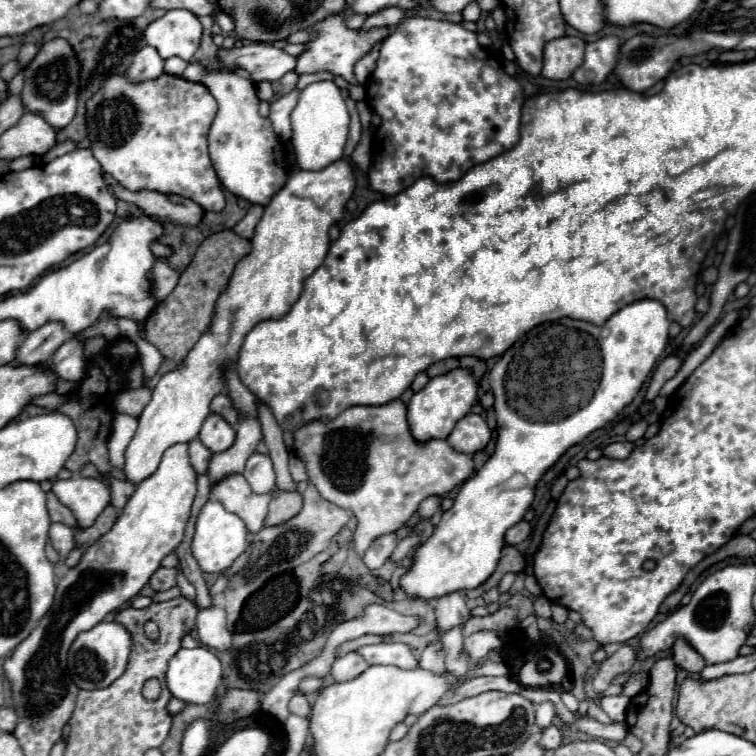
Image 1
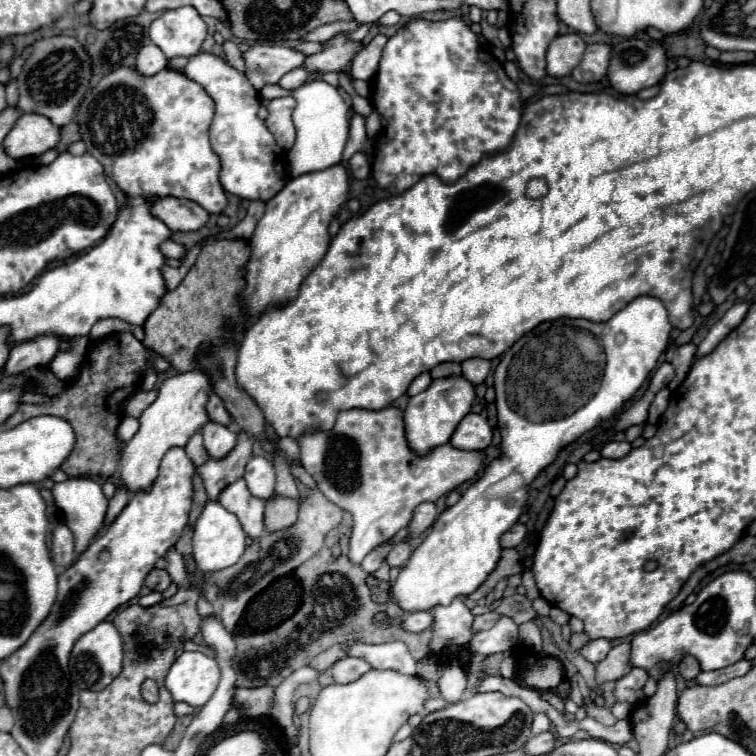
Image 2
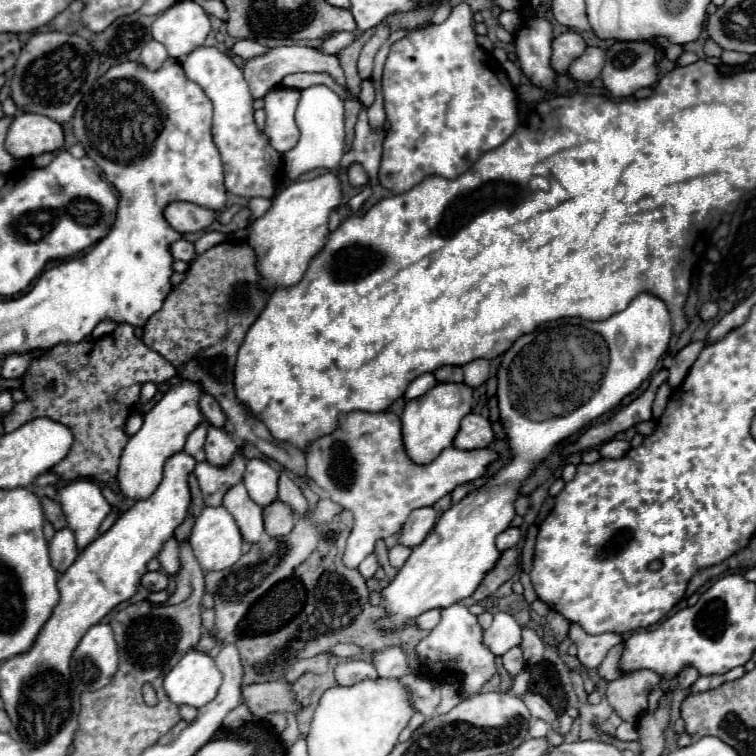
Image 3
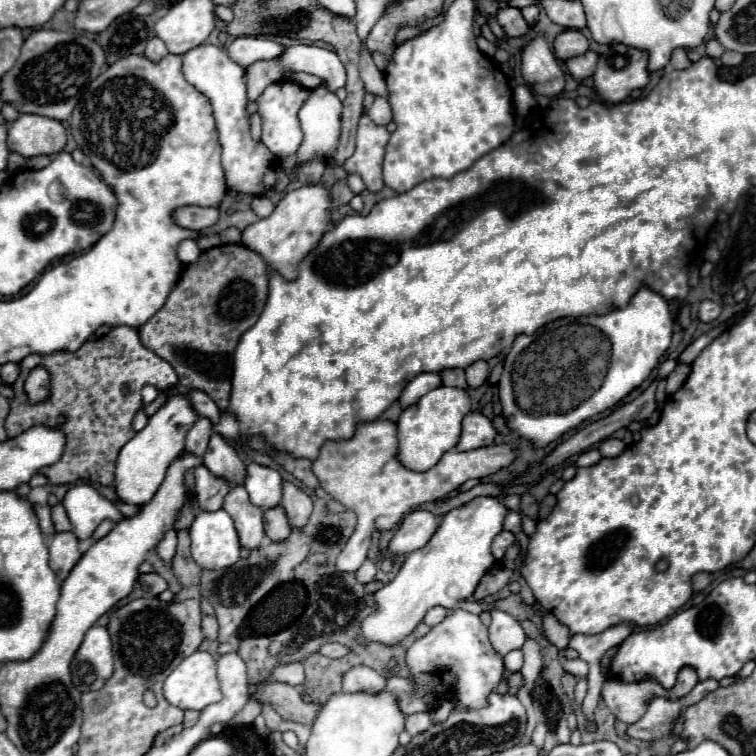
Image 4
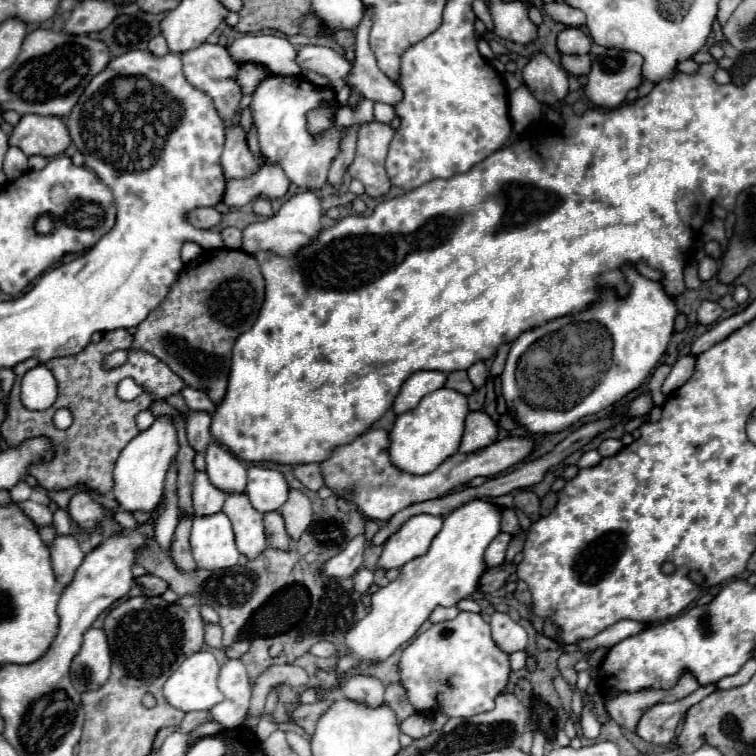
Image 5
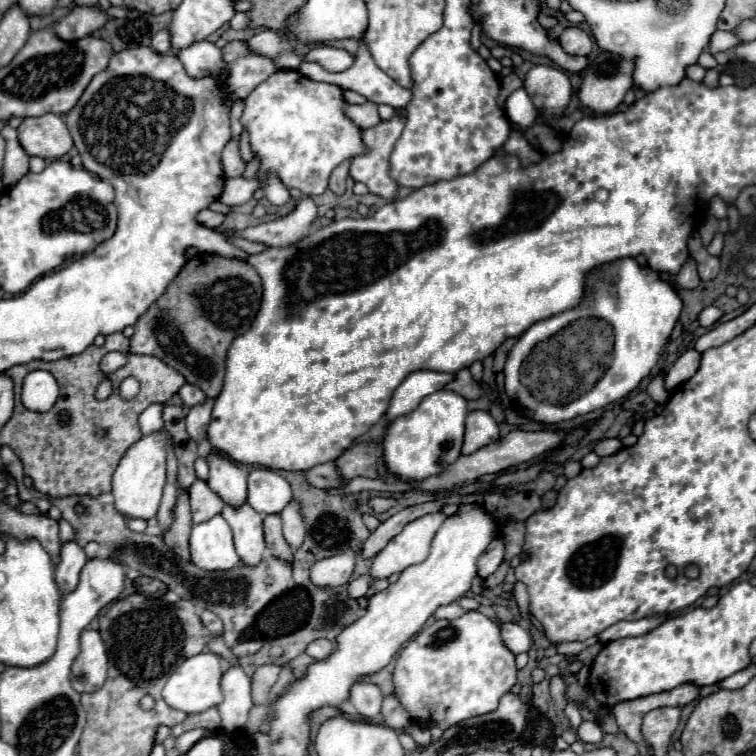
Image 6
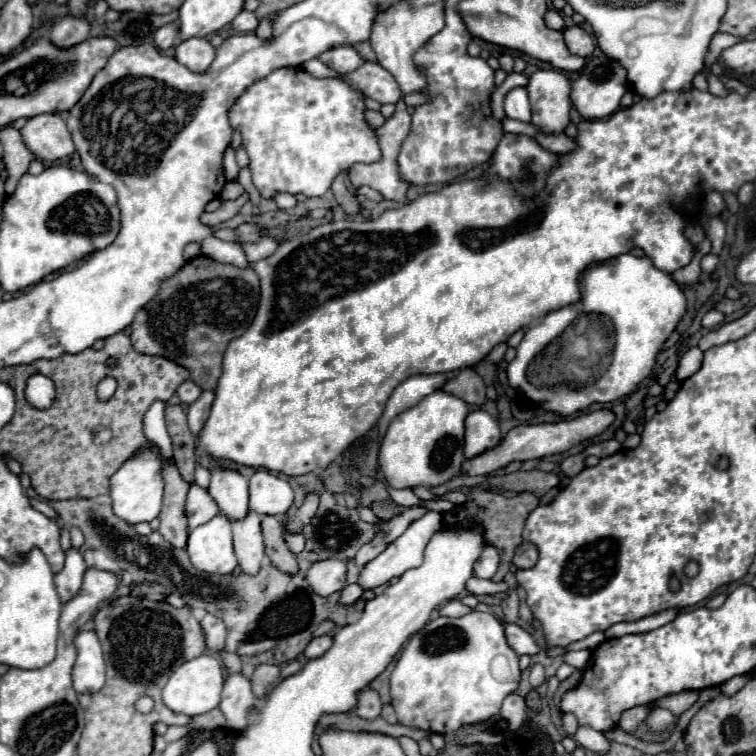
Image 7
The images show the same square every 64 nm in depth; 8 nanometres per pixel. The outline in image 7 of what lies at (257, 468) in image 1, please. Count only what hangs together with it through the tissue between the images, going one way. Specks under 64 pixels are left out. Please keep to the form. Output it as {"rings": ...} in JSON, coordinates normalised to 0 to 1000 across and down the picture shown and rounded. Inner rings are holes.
{"rings":[[[339,622],[331,630],[331,675],[341,680],[370,683],[386,669],[386,643],[354,622]]]}

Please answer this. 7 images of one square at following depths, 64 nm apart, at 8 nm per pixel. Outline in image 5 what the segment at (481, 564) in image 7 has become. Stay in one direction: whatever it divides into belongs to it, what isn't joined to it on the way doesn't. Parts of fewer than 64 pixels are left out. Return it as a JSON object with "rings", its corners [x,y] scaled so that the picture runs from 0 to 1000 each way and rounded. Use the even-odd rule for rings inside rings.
{"rings":[[[661,704],[661,706],[651,714],[651,720],[648,720],[646,728],[643,728],[643,746],[646,746],[646,751],[661,749],[661,746],[667,743],[667,733],[669,733],[669,725],[672,725],[675,714],[677,714],[677,709],[669,706],[669,704]]]}

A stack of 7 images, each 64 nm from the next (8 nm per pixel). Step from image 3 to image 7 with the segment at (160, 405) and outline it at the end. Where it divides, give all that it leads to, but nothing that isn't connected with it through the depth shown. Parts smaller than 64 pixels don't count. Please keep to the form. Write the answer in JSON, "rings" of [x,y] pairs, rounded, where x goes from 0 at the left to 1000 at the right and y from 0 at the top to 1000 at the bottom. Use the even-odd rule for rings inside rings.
{"rings":[[[204,590],[185,593],[159,616],[159,622],[146,632],[146,656],[153,683],[167,688],[169,693],[201,690],[212,680],[217,656],[217,632],[214,632],[214,608]]]}

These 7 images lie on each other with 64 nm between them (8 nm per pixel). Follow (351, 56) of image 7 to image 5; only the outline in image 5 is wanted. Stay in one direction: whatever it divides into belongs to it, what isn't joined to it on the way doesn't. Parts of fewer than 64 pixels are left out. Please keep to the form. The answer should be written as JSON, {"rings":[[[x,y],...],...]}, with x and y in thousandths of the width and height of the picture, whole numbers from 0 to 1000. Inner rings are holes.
{"rings":[[[397,61],[392,69],[392,82],[399,93],[410,93],[434,103],[437,119],[455,116],[458,98],[463,95],[460,79],[455,79],[450,69],[431,61]]]}

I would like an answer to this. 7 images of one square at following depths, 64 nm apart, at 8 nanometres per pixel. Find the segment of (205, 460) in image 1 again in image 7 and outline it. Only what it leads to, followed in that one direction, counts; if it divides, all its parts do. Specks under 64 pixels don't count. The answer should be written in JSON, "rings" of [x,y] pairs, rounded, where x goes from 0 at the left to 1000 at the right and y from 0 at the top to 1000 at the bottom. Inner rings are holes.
{"rings":[[[267,519],[267,524],[251,537],[249,542],[249,566],[257,577],[265,574],[275,548],[278,548],[278,537],[283,532],[283,519]]]}

